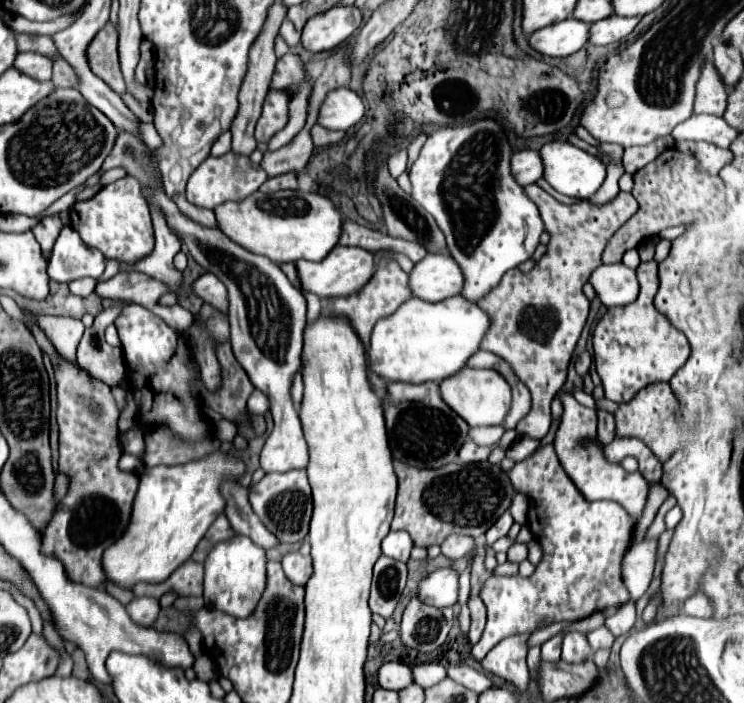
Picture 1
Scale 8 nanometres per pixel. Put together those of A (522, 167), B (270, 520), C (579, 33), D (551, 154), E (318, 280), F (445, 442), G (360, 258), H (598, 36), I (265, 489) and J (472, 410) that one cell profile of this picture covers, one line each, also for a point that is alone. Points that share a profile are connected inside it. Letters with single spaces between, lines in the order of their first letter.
A
B I
C
D
E G
F
H
J

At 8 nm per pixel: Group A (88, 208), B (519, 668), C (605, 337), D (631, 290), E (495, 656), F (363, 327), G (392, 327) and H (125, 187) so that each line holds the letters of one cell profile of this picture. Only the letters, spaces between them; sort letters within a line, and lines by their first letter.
A H
B E
C
D
F
G

